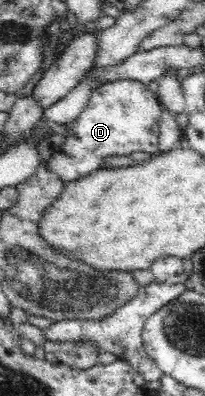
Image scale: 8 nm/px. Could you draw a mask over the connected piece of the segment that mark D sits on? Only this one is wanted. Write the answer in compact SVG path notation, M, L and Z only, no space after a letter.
M119 79L113 82L103 83L91 94L88 105L83 112L68 124L69 132L64 136L65 143L52 152L52 158L42 164L46 164L61 181L65 184L80 180L91 170L103 168L103 158L105 156L129 156L131 152L145 152L153 155L158 150L158 134L160 132L161 105L158 96L153 93L148 85L135 79Z

